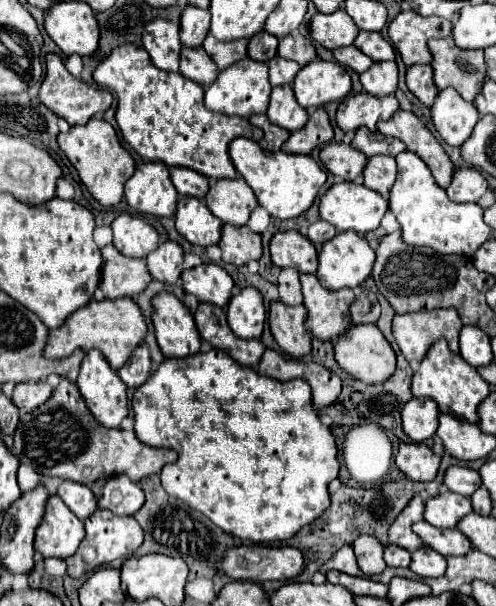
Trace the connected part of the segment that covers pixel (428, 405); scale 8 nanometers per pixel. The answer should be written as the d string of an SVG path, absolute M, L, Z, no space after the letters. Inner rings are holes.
M412 398L402 408L402 428L414 442L424 442L436 434L438 406L430 398Z

